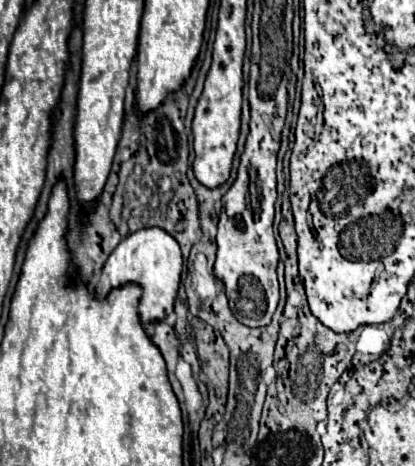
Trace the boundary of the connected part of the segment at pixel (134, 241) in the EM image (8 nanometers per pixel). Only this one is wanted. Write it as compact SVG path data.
M142 228L126 236L114 252L108 256L106 264L102 266L102 274L98 282L94 284L96 296L102 298L110 288L116 288L124 282L136 282L142 288L142 298L140 298L140 318L142 322L150 320L164 320L166 312L172 310L178 286L180 286L180 276L182 276L184 260L178 242L164 232L162 228Z

